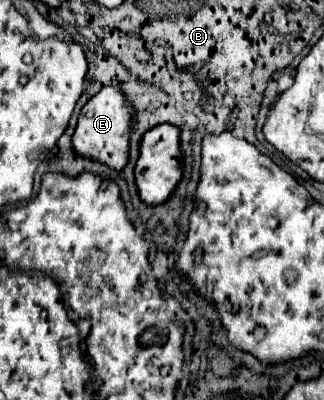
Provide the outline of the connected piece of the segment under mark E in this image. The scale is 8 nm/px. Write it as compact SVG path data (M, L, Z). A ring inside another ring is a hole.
M103 88L93 98L87 100L87 104L81 108L77 118L77 128L73 134L73 150L81 158L97 160L105 164L111 170L121 170L127 164L127 150L129 150L129 128L131 128L133 108L127 104L123 92L117 88ZM85 142L89 142L89 156L81 154L81 148L85 148Z

